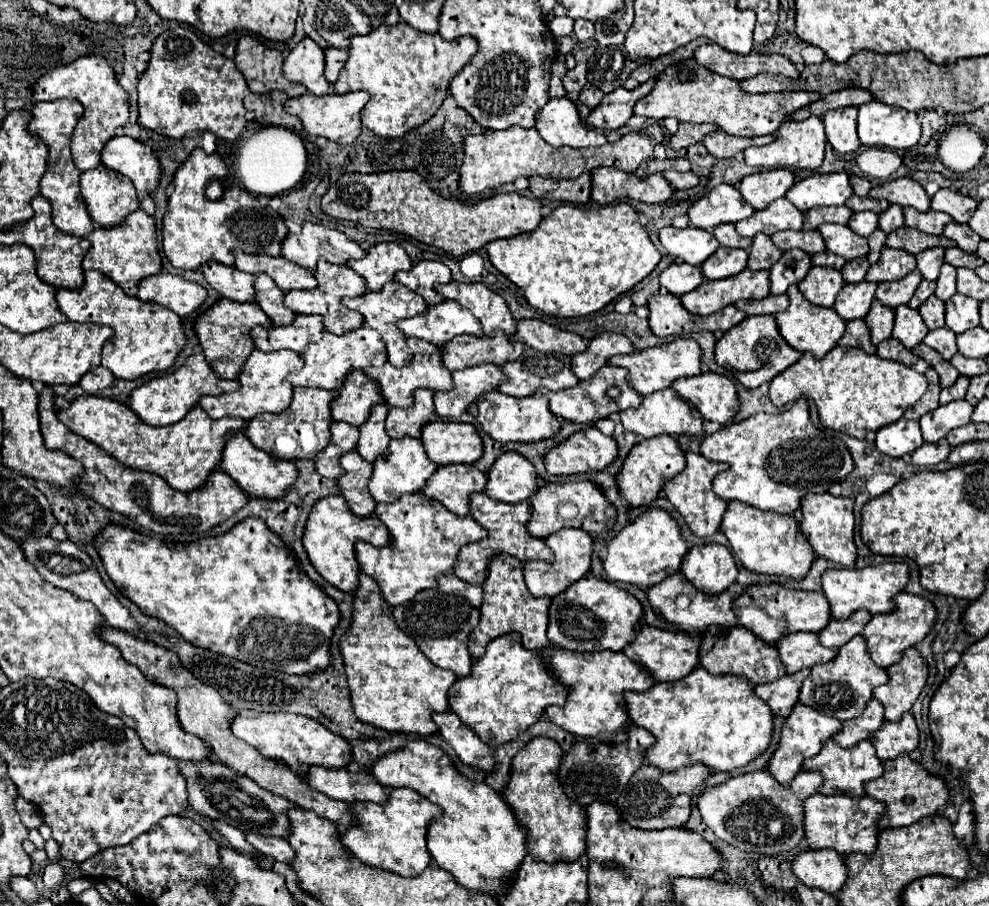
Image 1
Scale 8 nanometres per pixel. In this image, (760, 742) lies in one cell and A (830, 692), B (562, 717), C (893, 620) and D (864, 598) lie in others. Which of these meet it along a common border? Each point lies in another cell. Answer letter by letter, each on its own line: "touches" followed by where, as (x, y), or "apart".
A: apart
B: touches (626, 702)
C: apart
D: apart

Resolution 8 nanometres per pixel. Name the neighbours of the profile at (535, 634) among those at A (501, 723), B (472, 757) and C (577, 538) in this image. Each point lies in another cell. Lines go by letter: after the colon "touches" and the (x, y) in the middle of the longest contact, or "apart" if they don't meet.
A: touches (502, 635)
B: apart
C: touches (527, 587)

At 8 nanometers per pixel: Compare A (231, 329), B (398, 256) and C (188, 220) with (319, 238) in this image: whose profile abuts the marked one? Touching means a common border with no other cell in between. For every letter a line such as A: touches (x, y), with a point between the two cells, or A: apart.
A: apart
B: touches (357, 259)
C: touches (282, 242)

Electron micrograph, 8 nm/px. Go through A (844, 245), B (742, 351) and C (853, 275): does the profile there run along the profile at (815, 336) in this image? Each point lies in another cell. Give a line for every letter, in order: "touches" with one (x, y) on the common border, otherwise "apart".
A: apart
B: touches (783, 337)
C: apart

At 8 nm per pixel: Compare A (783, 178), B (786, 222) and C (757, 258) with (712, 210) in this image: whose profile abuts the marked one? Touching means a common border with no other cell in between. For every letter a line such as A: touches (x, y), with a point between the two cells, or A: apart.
A: touches (745, 199)
B: touches (746, 218)
C: apart

